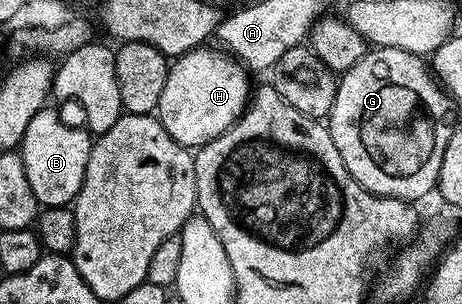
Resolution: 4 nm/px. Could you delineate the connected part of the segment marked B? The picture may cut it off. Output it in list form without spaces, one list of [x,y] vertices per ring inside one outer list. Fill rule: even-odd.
[[[46,109],[31,117],[31,125],[27,125],[27,133],[23,133],[21,138],[19,154],[27,181],[31,181],[31,193],[35,193],[40,206],[63,207],[72,204],[83,185],[87,157],[92,148],[90,132],[81,125],[68,127],[59,112]]]

